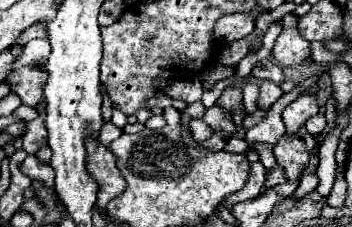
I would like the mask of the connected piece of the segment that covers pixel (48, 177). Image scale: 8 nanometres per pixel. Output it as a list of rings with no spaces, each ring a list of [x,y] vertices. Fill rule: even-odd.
[[[28,156],[22,164],[20,164],[20,170],[30,176],[32,180],[42,180],[44,186],[48,188],[54,188],[54,170],[48,166],[48,164],[42,164],[36,160],[36,156]]]

